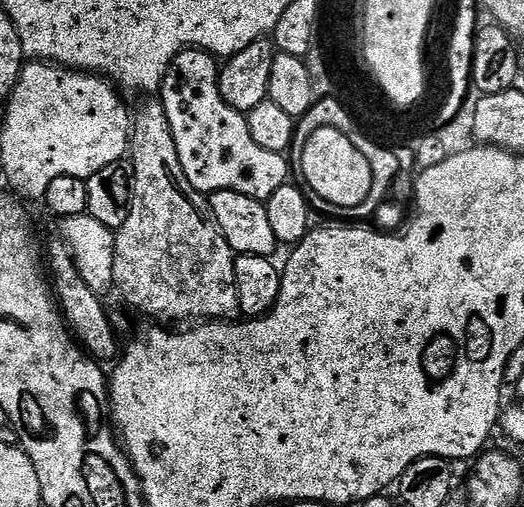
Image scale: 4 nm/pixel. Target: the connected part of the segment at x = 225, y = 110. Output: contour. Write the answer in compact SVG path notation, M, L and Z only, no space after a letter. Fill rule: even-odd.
M197 49L181 51L170 62L160 88L160 100L167 111L180 164L198 191L235 190L250 198L268 200L291 178L290 163L285 154L260 149L252 141L246 115L232 109L220 93L219 70L220 63L215 56Z

